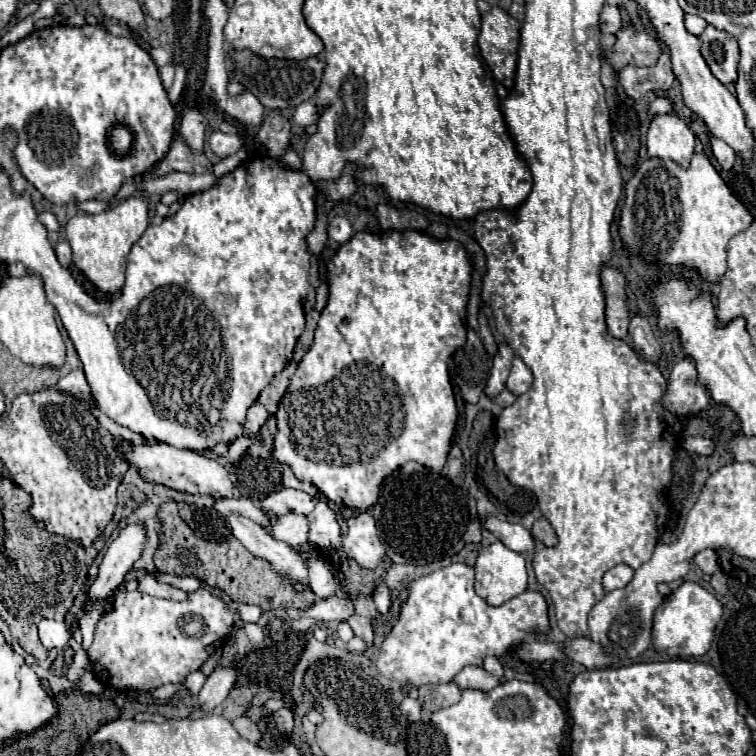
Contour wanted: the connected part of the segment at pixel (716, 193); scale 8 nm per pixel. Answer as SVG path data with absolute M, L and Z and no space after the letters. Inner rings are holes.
M696 152L690 160L688 168L682 168L674 160L662 158L646 158L632 180L626 184L626 200L620 218L620 238L628 250L642 256L646 262L660 264L682 264L688 268L696 268L700 276L708 282L720 280L726 272L726 246L730 238L752 224L750 212L744 204L730 192L722 176L710 164L704 152Z

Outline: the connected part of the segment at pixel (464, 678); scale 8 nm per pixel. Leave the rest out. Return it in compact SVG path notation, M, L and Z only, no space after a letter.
M466 666L466 668L462 668L462 670L456 674L454 684L456 684L460 690L472 688L472 690L490 692L492 688L498 686L498 680L496 680L492 674L488 674L484 668L480 668L480 666Z

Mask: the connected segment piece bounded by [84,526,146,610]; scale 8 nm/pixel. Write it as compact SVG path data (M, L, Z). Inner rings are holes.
M126 526L120 536L110 544L100 570L98 578L92 582L84 608L90 610L94 602L100 602L122 584L126 572L132 568L132 564L140 558L146 544L146 530L140 526Z

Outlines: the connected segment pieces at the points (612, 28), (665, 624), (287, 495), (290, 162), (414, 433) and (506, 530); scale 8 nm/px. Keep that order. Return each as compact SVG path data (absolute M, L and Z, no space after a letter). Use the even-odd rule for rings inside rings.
M604 6L602 14L600 14L600 28L604 34L616 34L622 28L622 18L620 18L620 10L616 6Z
M682 582L654 614L654 628L652 628L652 642L660 654L668 654L670 658L698 658L710 650L714 628L722 618L722 604L720 600L708 592L704 586L696 582Z
M284 488L280 492L274 492L270 494L268 498L260 500L258 506L266 512L272 512L272 514L288 514L288 512L294 512L294 514L310 514L316 506L318 498L316 496L310 496L302 490L294 490L294 488Z
M288 146L288 150L286 150L286 154L284 154L284 158L282 158L282 164L286 166L286 168L290 168L290 170L300 170L302 168L302 160L298 158L298 154Z
M388 230L384 234L356 232L346 244L340 246L336 256L328 262L328 282L330 282L330 296L326 308L322 310L314 344L300 360L298 370L290 380L288 392L284 394L276 412L278 432L274 436L274 458L282 464L288 464L300 480L314 484L330 502L356 510L368 510L378 502L382 480L390 476L394 470L398 470L402 464L416 460L432 470L442 470L446 464L458 420L456 400L448 374L448 360L466 342L466 306L472 282L472 260L460 242L436 240L426 232L416 230Z
M488 516L486 524L484 524L500 542L504 542L504 546L508 546L514 552L534 552L536 542L530 530L526 530L520 524L510 524L510 522L502 522L494 516Z

